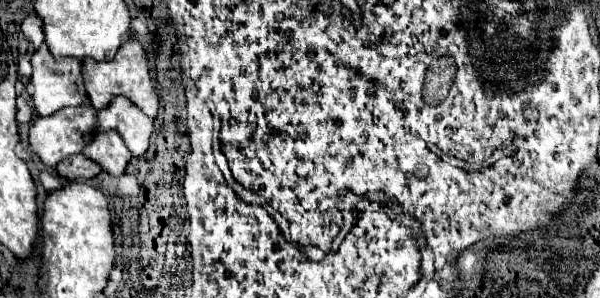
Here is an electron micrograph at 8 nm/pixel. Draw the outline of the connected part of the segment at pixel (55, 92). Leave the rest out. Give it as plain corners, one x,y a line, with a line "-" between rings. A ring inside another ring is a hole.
41,44
41,48
37,48
31,56
31,66
33,66
31,102
33,102
33,108
39,116
49,116
65,106
81,106
87,92
81,82
81,64
77,58
59,58
57,60
49,52
49,48
45,44

